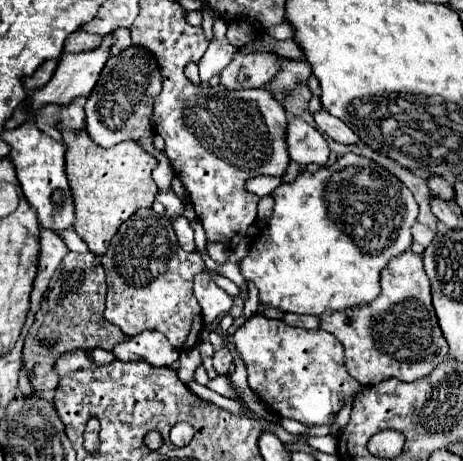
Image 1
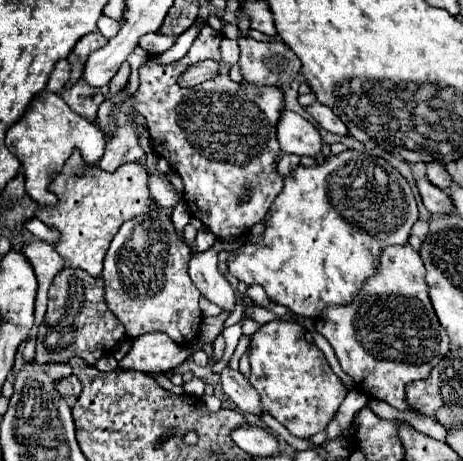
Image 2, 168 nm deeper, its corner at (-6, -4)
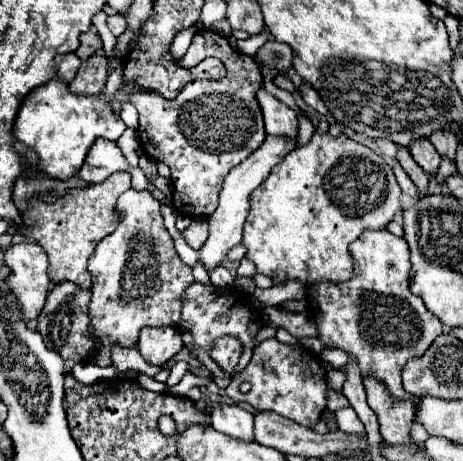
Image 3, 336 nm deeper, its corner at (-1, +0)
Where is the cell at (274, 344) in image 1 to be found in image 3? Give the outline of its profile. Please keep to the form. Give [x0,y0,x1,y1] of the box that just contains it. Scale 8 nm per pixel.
[227,338,327,428]

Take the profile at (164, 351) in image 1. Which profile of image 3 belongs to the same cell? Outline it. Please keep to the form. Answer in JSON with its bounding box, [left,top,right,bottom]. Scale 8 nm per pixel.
[137,328,183,366]

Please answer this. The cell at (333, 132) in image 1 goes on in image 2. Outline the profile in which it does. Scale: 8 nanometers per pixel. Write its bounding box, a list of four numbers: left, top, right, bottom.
[306,102,348,136]

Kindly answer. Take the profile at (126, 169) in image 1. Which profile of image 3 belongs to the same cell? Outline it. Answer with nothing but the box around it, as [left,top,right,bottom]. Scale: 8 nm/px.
[19,172,131,288]

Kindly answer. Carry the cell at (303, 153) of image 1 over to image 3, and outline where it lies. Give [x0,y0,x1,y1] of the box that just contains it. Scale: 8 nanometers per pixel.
[257,90,299,140]

